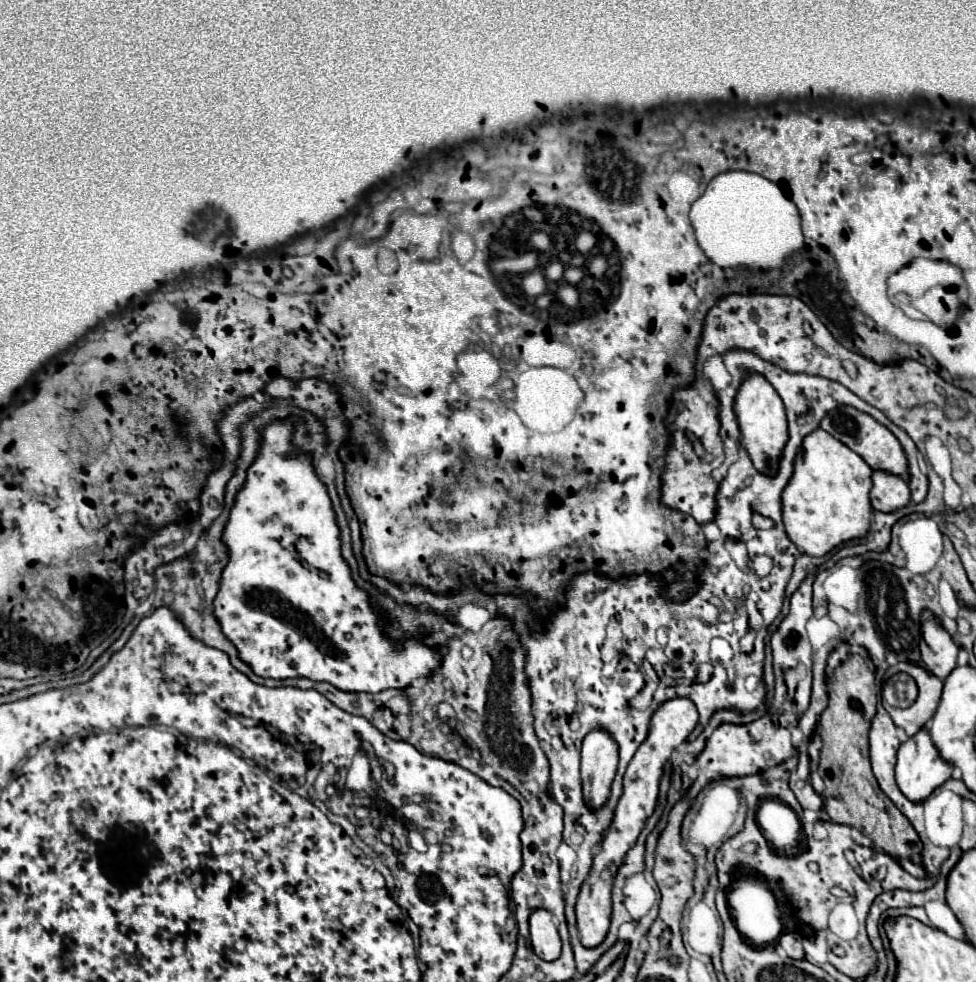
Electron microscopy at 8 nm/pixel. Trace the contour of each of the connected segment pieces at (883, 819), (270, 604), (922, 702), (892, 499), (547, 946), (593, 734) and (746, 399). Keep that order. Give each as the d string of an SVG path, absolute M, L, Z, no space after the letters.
M849 655L831 677L829 705L819 717L819 729L823 737L819 775L825 783L825 811L833 823L849 825L859 829L877 847L885 849L889 855L911 857L921 851L921 839L911 827L909 819L887 799L881 791L869 761L867 733L871 719L877 711L877 687L875 675L859 655Z
M287 415L283 419L275 419L275 421L267 423L261 429L261 441L259 441L257 455L255 455L251 467L247 469L245 483L237 491L235 505L231 507L229 519L223 529L221 541L227 547L229 561L221 571L219 591L213 601L213 615L215 615L215 619L219 619L219 625L223 627L223 635L227 635L227 639L231 639L231 643L235 643L235 647L239 651L239 659L243 659L243 663L247 663L257 677L263 677L263 679L267 679L267 677L271 677L271 679L307 677L311 681L327 681L333 687L337 687L339 691L351 691L351 693L381 693L385 689L401 689L403 691L403 689L411 687L415 679L419 679L419 677L427 679L427 675L433 675L433 671L439 669L439 663L443 663L443 653L439 651L439 645L431 647L431 645L423 643L423 637L427 633L419 633L415 637L401 639L401 641L385 637L385 631L383 631L385 625L381 623L381 619L383 619L381 613L373 607L373 599L369 597L369 593L357 587L357 583L351 577L351 569L341 555L341 529L337 525L337 515L331 507L327 485L315 473L313 455L309 451L299 449L293 443L293 431L295 431L297 423L299 423L297 415Z
M901 661L897 663L895 667L889 667L887 669L887 675L895 675L899 671L905 671L909 673L915 681L917 681L917 687L919 687L919 697L917 701L907 707L907 709L895 709L891 705L883 705L887 709L887 713L891 715L893 723L901 729L905 729L905 733L911 737L915 735L935 713L937 705L939 705L939 699L941 699L941 689L943 689L943 681L935 675L931 675L925 667L917 665L917 663L907 663L907 661Z
M873 471L871 505L877 511L895 511L907 505L911 499L909 487L901 475L891 475L887 471Z
M535 909L529 917L529 927L533 951L545 961L555 961L561 955L561 937L553 923L553 915L549 911Z
M595 729L589 731L583 739L581 751L581 781L583 781L583 797L593 807L599 809L605 805L611 783L619 763L619 745L607 731Z
M747 375L747 379L743 379L735 395L735 417L739 423L743 447L747 449L753 465L761 473L775 475L777 459L787 443L787 419L783 401L779 395L775 395L775 389L771 383L767 383L767 379L763 379L763 375Z

